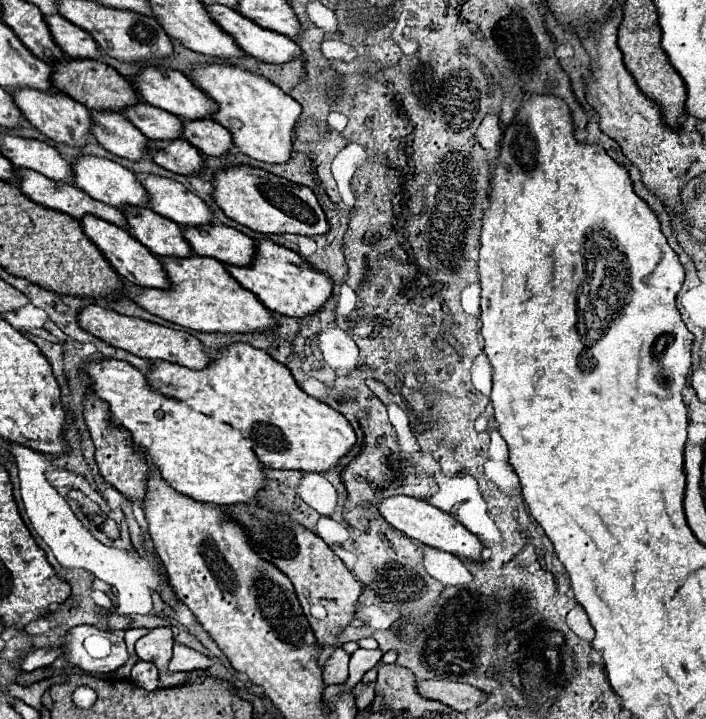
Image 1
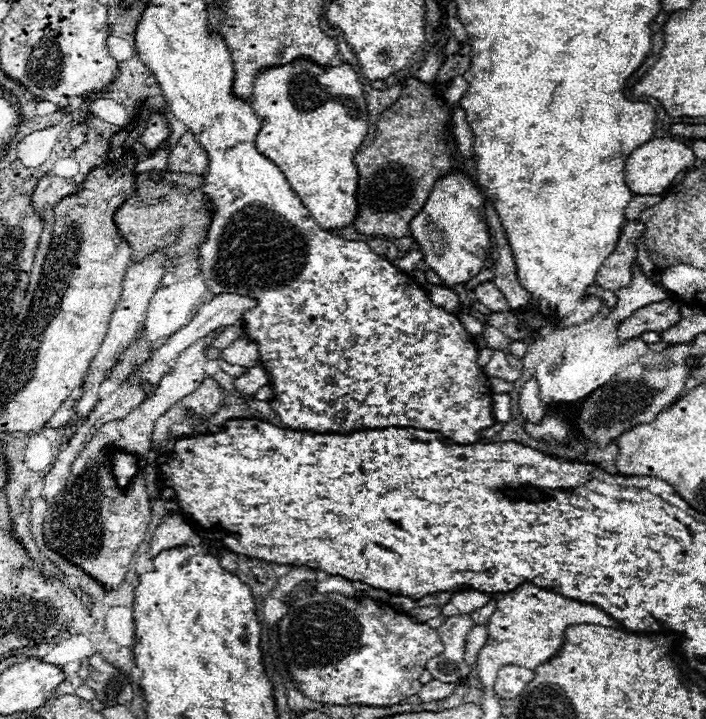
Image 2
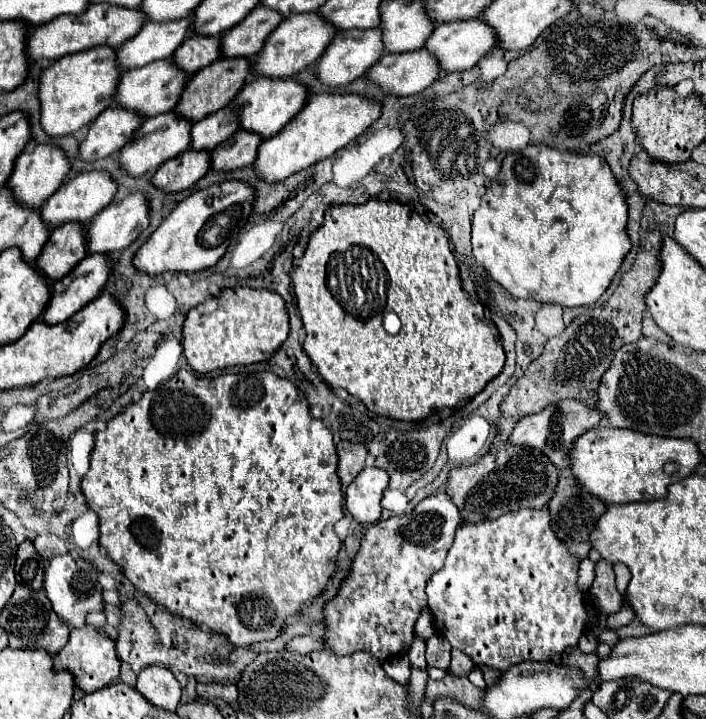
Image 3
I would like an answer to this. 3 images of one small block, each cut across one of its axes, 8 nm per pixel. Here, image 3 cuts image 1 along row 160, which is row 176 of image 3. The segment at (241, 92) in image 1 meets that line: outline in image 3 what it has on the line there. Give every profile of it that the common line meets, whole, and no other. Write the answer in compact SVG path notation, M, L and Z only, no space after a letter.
M316 94L308 100L306 108L286 124L276 136L264 140L254 160L256 172L268 182L280 182L290 174L304 170L324 158L330 158L336 150L364 134L382 114L382 104L360 94Z

